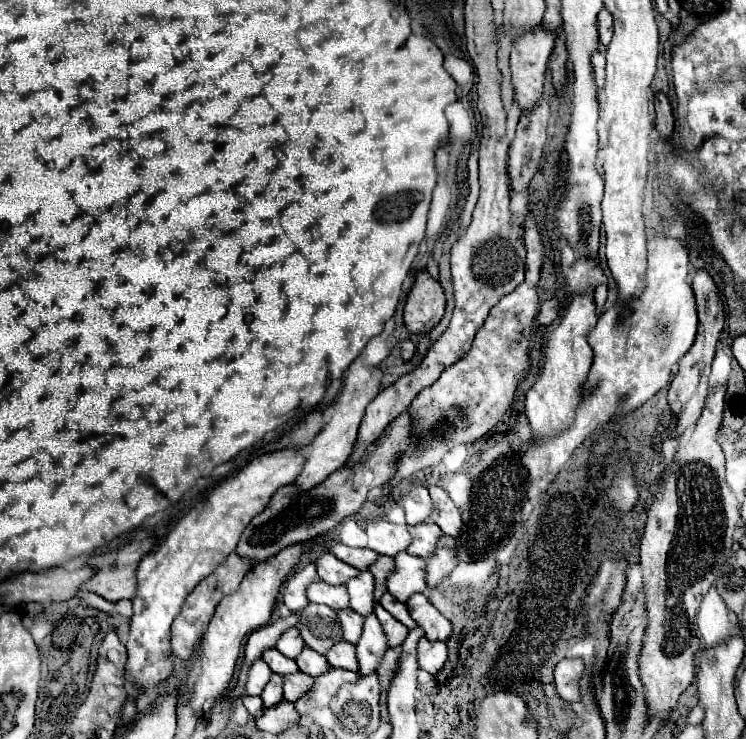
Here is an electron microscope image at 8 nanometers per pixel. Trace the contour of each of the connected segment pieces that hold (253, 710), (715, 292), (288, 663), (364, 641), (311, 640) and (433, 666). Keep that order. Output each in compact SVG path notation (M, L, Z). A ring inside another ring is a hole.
M243 695L241 697L247 711L253 715L253 717L261 717L263 715L263 701L259 697L249 697L249 695Z
M697 269L693 275L693 289L697 297L697 313L699 313L699 331L695 345L689 355L695 355L695 361L709 363L715 355L715 347L725 323L725 309L719 297L719 289L713 277L705 269ZM697 351L697 353L693 353Z
M267 649L263 651L261 659L271 667L273 673L279 673L279 675L289 675L289 673L295 673L299 671L297 663L285 655L281 655L277 649Z
M371 613L371 615L365 617L361 639L355 645L357 661L359 661L359 673L361 675L375 673L375 669L377 669L383 653L385 653L385 649L387 649L385 633L381 629L381 623Z
M309 603L303 611L299 611L297 629L305 645L321 655L325 655L333 647L333 643L343 641L337 613L327 605Z
M425 637L419 639L417 645L417 663L427 673L437 673L447 661L447 645L443 641L429 641Z

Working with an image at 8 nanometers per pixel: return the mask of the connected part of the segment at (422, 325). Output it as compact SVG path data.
M427 271L417 273L415 285L405 303L405 327L411 333L429 333L445 313L445 295L437 281Z

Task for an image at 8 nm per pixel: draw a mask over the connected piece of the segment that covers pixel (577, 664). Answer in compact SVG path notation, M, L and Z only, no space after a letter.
M561 659L555 667L555 687L561 699L565 701L579 701L579 683L585 673L583 659Z

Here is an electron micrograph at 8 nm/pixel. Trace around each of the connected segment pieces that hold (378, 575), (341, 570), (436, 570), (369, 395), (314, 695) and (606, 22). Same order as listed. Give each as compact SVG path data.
M379 555L377 561L369 567L369 571L371 571L373 579L375 579L375 591L373 591L373 595L375 595L375 601L379 601L381 595L387 591L385 581L387 581L387 575L393 571L393 559L385 557L385 555Z
M323 553L317 559L315 565L317 565L317 575L329 585L345 585L351 577L359 575L359 571L355 567L349 567L347 563L341 563L331 553Z
M443 535L439 541L437 541L437 551L433 553L433 557L427 559L427 583L437 583L441 581L443 575L447 575L453 567L455 567L455 559L453 557L447 557L453 549L449 547L455 539L449 539L447 535Z
M363 357L355 359L349 365L347 375L343 379L343 389L341 389L339 397L333 403L331 419L321 429L321 433L313 439L313 443L305 449L303 471L293 481L295 491L309 491L311 487L317 487L319 483L323 483L327 479L329 473L337 471L339 467L343 467L347 463L347 459L349 459L349 455L353 451L353 445L357 441L357 431L359 431L361 419L365 415L365 407L379 393L379 381L381 381L381 369L373 367L373 365L367 365Z
M329 669L325 675L319 675L315 677L315 683L313 687L301 695L301 699L295 701L295 709L299 711L299 715L305 715L309 713L311 709L315 707L325 707L329 705L331 697L335 695L335 691L343 685L343 683L353 683L357 681L357 675L359 673L353 673L353 671L345 671L345 669Z
M605 9L599 13L599 39L603 47L607 47L613 39L613 15L609 15Z

